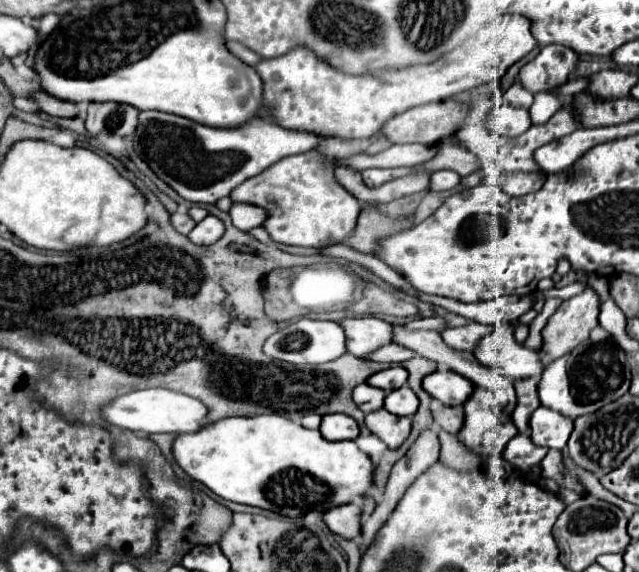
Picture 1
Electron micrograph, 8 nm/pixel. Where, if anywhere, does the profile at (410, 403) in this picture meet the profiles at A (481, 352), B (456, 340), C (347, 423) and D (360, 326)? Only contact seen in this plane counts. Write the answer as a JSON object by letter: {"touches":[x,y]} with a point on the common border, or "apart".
{"A":"apart","B":"apart","C":"apart","D":"apart"}

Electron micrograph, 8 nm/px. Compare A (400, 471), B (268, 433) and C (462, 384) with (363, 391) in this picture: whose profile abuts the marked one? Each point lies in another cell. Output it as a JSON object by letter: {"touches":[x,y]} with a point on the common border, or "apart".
{"A":"apart","B":"apart","C":"apart"}

